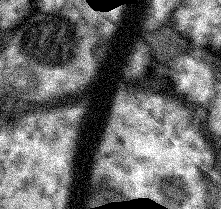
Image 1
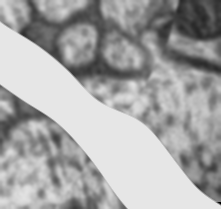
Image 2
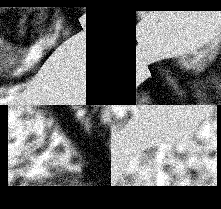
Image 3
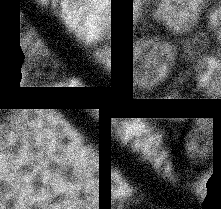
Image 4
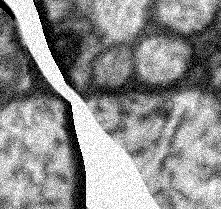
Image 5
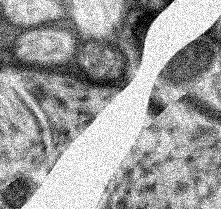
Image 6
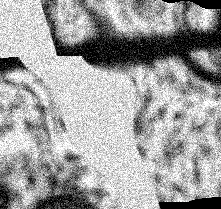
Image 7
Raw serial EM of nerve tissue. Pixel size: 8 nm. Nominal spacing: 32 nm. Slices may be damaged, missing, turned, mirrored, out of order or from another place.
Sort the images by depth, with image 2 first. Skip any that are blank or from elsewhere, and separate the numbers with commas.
2, 1, 5, 6, 4, 7, 3

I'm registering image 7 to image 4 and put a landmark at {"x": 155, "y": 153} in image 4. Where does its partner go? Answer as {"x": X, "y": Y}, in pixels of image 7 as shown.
{"x": 5, "y": 96}

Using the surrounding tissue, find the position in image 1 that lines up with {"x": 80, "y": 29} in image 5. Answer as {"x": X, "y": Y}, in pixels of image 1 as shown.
{"x": 71, "y": 17}

